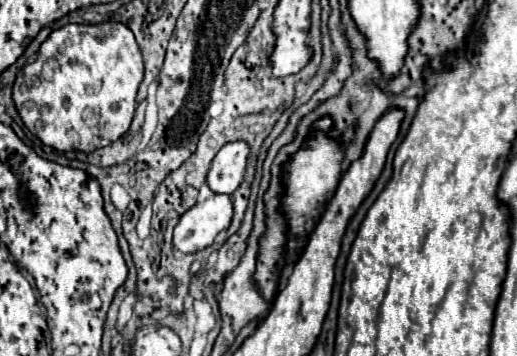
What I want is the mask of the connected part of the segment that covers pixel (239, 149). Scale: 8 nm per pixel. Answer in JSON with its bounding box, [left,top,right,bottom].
[207,142,249,194]

